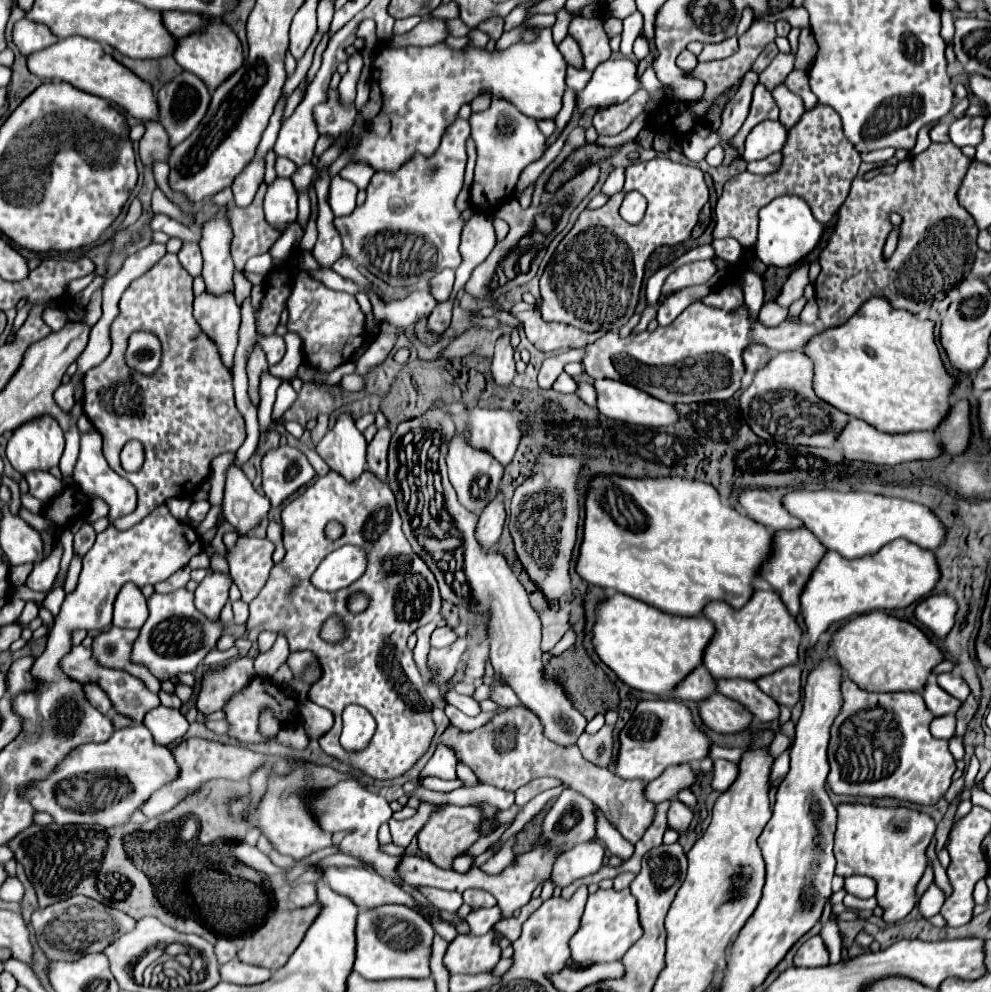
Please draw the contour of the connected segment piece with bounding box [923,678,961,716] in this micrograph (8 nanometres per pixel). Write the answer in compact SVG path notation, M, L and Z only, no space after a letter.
M929 678L929 684L923 688L923 700L935 716L955 714L961 708L961 702L957 698L949 696L943 688L939 688L935 678Z

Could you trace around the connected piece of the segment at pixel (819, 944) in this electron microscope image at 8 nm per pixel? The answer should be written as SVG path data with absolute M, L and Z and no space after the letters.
M821 936L809 938L795 954L795 966L815 968L815 966L827 966L827 964L829 964L829 950Z

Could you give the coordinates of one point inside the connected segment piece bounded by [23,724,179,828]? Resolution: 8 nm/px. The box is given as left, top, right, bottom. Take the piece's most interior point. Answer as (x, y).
(105, 783)

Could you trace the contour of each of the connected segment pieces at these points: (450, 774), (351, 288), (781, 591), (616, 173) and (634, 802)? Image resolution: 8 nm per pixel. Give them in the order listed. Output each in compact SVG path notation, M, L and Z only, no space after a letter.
M437 744L435 754L431 756L427 766L419 774L419 778L427 778L427 776L437 776L437 778L443 778L443 780L455 778L455 756L447 746Z
M331 268L329 270L311 270L311 276L313 278L317 278L317 280L321 280L325 286L329 286L331 290L343 290L343 292L349 292L349 294L357 294L357 292L361 292L361 288L355 284L355 282L351 282L351 280L347 280L347 278L341 278L337 272L333 272Z
M807 528L793 530L793 532L775 532L775 544L777 544L777 552L773 552L773 560L769 560L769 568L765 568L765 580L781 596L787 610L793 616L798 616L801 592L805 590L809 576L815 572L821 558L827 554L827 548Z
M615 168L615 170L607 176L607 180L605 180L603 188L601 188L601 194L605 194L605 196L613 196L613 194L621 192L621 190L623 190L623 180L625 180L625 176L623 176L623 168Z
M513 706L503 714L497 714L487 726L481 730L475 730L471 734L461 734L453 726L443 734L443 744L453 746L453 750L459 754L463 764L473 768L477 778L481 778L485 784L493 784L503 790L517 790L523 784L527 784L533 778L539 776L553 776L559 778L565 786L571 786L585 796L593 798L595 804L601 808L605 818L619 830L619 834L629 840L637 842L643 832L649 828L653 822L653 810L655 804L649 804L641 792L643 792L643 782L641 780L623 780L617 774L597 768L589 764L577 744L571 746L559 746L545 738L543 726L539 718L527 710Z

